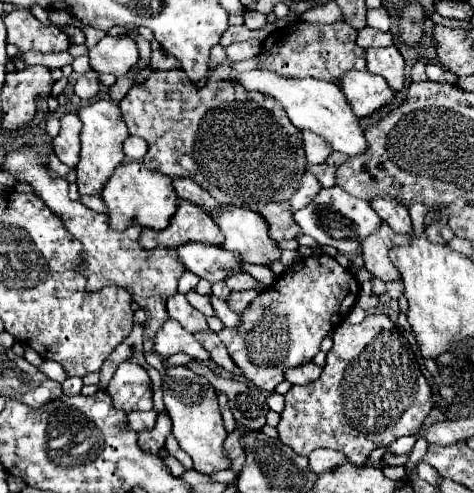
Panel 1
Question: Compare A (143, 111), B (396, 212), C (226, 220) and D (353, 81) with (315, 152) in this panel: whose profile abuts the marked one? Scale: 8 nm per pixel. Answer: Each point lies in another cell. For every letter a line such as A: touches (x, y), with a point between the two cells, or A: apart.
A: touches (303, 147)
B: apart
C: apart
D: apart

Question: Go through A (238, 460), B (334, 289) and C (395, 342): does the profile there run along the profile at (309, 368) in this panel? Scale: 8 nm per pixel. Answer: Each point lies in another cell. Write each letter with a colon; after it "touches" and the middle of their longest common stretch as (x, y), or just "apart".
A: apart
B: touches (295, 366)
C: touches (310, 382)

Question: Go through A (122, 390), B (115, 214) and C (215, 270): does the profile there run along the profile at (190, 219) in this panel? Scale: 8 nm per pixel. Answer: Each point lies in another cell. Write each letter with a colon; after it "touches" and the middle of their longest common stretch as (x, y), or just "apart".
A: apart
B: touches (168, 223)
C: touches (198, 242)

